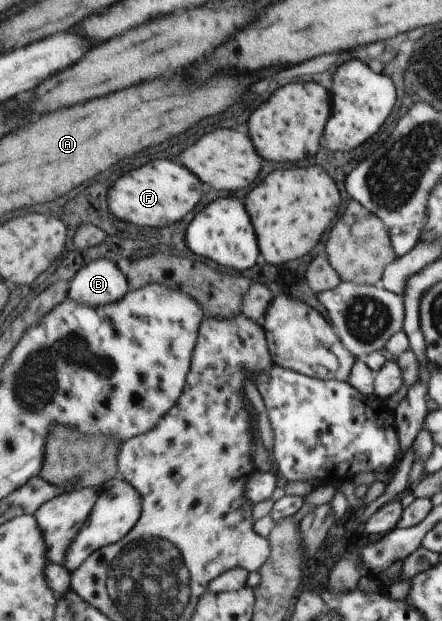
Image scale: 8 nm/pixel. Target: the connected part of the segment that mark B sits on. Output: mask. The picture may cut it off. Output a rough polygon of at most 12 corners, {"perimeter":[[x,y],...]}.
{"perimeter":[[97,259],[71,280],[68,300],[114,305],[131,287],[116,262]]}

